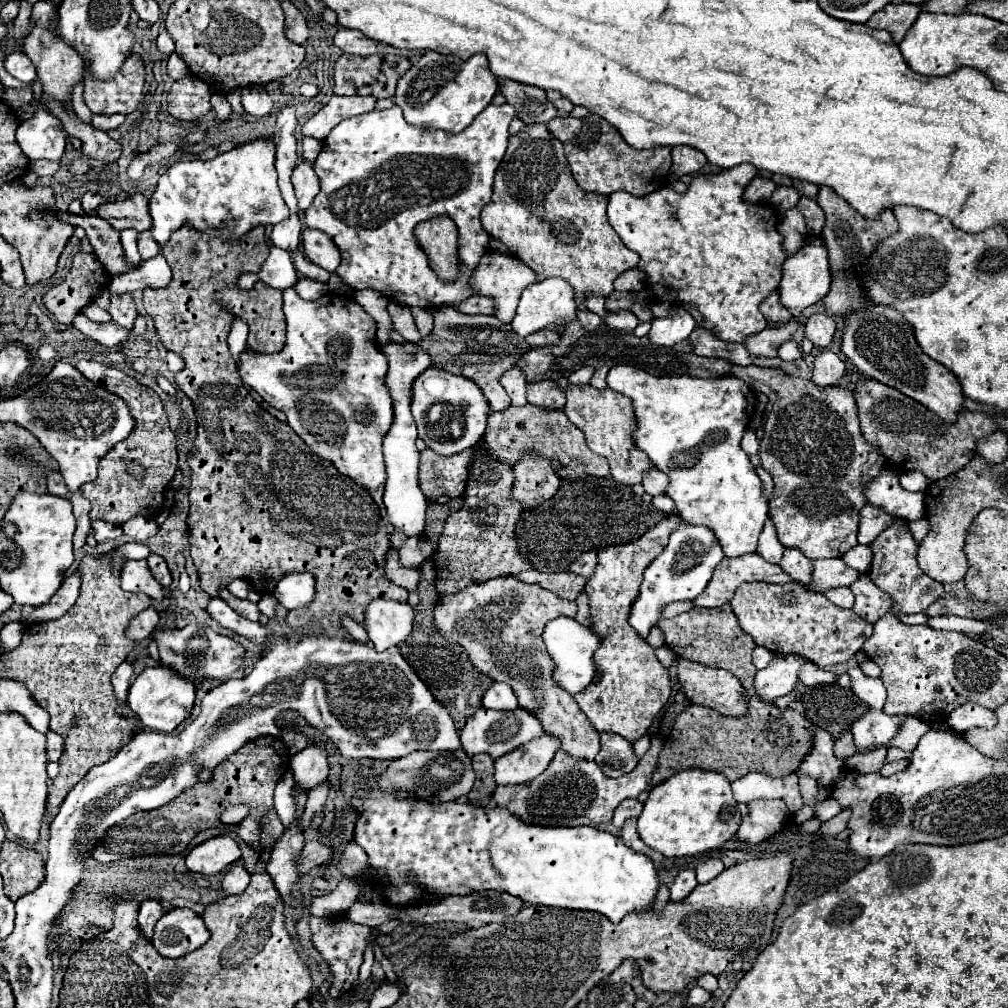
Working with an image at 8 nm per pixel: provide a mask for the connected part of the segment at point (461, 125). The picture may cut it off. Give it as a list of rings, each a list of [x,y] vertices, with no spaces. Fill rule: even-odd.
[[[424,52],[424,56],[398,80],[394,104],[404,110],[404,118],[412,126],[458,134],[492,102],[496,92],[498,78],[490,72],[488,58],[484,54],[460,60],[458,56]]]

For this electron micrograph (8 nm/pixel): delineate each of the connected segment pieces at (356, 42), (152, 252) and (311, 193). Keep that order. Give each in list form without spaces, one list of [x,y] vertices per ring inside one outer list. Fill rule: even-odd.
[[[340,26],[334,36],[334,46],[338,46],[342,52],[348,52],[348,54],[370,56],[370,54],[376,54],[378,42],[370,40],[360,30],[348,30],[348,28]]]
[[[148,230],[138,234],[138,252],[140,252],[142,260],[154,258],[156,254],[160,254],[160,246],[158,246],[158,242],[154,242],[154,238],[152,238],[152,234]]]
[[[300,162],[300,166],[294,168],[292,186],[296,192],[296,200],[298,200],[298,210],[300,210],[300,214],[304,214],[320,190],[318,176],[314,174],[310,164]]]

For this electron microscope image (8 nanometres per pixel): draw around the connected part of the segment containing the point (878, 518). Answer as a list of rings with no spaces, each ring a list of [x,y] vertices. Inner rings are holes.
[[[866,504],[860,512],[860,530],[858,530],[858,542],[860,544],[870,544],[890,522],[894,522],[896,516],[890,516],[876,506]]]

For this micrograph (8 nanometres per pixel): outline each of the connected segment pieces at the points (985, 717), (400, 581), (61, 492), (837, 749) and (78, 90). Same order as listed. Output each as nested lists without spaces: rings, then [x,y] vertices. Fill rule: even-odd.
[[[966,702],[966,704],[958,706],[948,718],[948,724],[952,726],[954,732],[966,732],[966,730],[976,728],[976,726],[992,728],[996,722],[998,720],[996,720],[994,710],[982,708],[982,706],[972,704],[972,702]]]
[[[392,550],[388,554],[388,558],[386,558],[386,574],[394,584],[398,584],[398,586],[402,586],[406,590],[414,590],[420,580],[420,567],[400,568],[398,550]]]
[[[50,472],[48,474],[48,492],[54,494],[54,496],[66,496],[68,494],[64,478],[62,478],[60,472]]]
[[[850,734],[850,740],[836,740],[836,742],[834,742],[834,754],[836,754],[842,762],[846,762],[846,758],[854,756],[856,752],[858,752],[858,748],[854,746],[852,734]]]
[[[76,86],[76,88],[74,88],[74,94],[72,94],[72,110],[74,110],[80,118],[84,118],[84,122],[90,122],[92,112],[90,112],[88,106],[84,104],[82,92],[84,92],[84,86]]]

